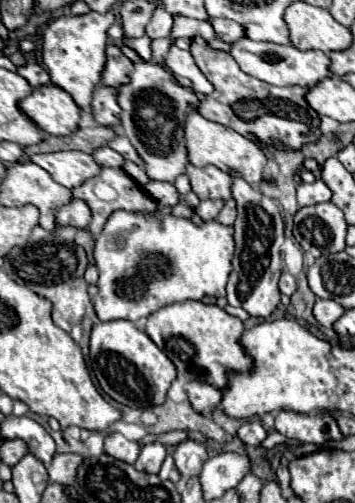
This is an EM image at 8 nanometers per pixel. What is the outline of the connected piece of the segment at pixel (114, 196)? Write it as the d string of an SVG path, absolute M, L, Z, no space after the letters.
M102 167L96 177L88 179L88 181L86 181L84 185L80 185L80 187L70 189L70 191L72 191L72 197L74 197L74 199L82 199L82 201L90 207L90 211L92 211L92 221L88 223L88 231L90 231L94 237L100 235L100 231L102 231L108 215L110 215L112 211L116 211L116 209L152 211L152 209L158 207L158 203L156 203L152 197L148 197L148 195L144 193L144 189L140 189L138 183L136 183L136 185L134 185L134 183L136 183L136 181L134 181L130 175L126 175L124 169L118 169L118 167Z

